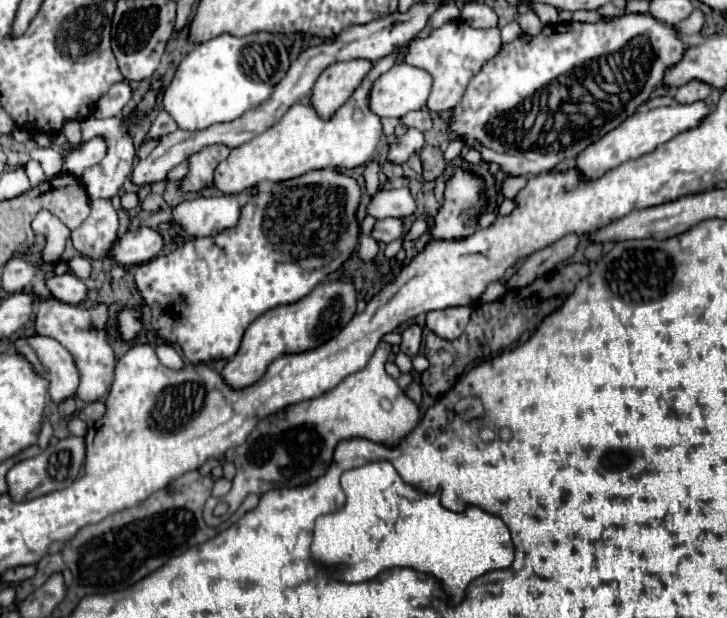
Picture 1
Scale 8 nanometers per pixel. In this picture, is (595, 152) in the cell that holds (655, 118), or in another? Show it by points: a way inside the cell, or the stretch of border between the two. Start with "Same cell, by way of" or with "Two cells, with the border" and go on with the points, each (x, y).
Same cell, by way of (625, 135)

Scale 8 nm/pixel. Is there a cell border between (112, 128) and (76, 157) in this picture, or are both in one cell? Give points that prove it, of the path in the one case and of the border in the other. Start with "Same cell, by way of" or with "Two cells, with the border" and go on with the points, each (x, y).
Two cells, with the border (79, 178), (88, 167), (97, 165), (102, 161), (108, 152), (108, 142), (105, 137), (94, 137), (88, 143), (81, 142)

